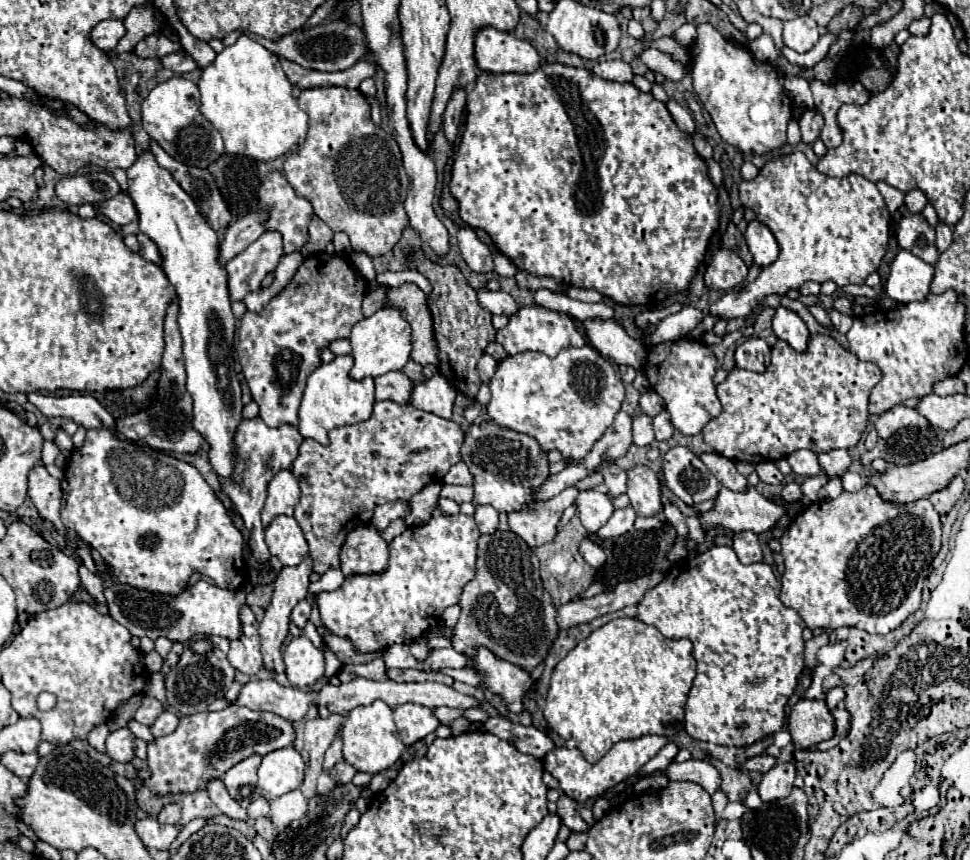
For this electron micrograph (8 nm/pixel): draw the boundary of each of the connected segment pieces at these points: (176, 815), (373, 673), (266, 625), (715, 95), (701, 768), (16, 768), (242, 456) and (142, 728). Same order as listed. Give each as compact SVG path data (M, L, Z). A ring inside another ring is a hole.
M177 803L165 805L165 807L163 807L163 811L157 815L157 821L159 821L161 825L165 825L165 823L177 825L177 823L179 823L179 819L181 819L181 807L179 807Z
M379 657L367 665L353 665L353 667L347 667L347 671L359 675L359 677L365 677L365 679L373 679L373 681L383 681L387 679L387 667L385 667L385 661Z
M305 557L301 561L301 565L297 567L283 567L281 573L275 579L275 593L273 593L273 601L271 605L265 609L265 617L259 623L259 635L261 635L261 647L263 647L263 667L275 673L283 673L285 665L283 665L283 657L281 657L281 645L285 641L285 637L289 635L289 615L291 609L307 597L307 587L309 587L309 575L311 575L311 557Z
M711 23L697 25L697 33L693 43L693 87L721 139L739 149L741 155L763 157L781 149L787 143L785 129L793 117L793 101L783 91L783 75L769 63L757 67L749 51L729 43Z
M689 759L685 763L671 763L665 769L665 773L671 781L693 781L711 795L721 785L719 771L709 761L701 761L701 759Z
M7 751L5 755L1 755L1 763L9 769L9 771L13 771L17 777L21 777L23 781L27 781L31 775L33 775L33 771L35 771L35 767L37 767L37 761L39 761L39 755L37 755L37 751L33 751L33 753L15 753L15 751Z
M255 417L255 419L239 421L233 441L235 441L235 467L231 477L227 479L219 477L219 483L223 493L233 501L235 509L241 513L245 527L251 533L249 545L253 549L253 555L259 561L267 561L271 555L269 555L269 549L265 543L265 531L261 525L261 509L267 497L267 483L273 479L275 473L283 469L291 469L291 463L299 455L299 445L303 443L303 435L297 431L297 427L291 427L291 425L267 427L261 417Z
M129 719L127 727L129 727L129 731L131 731L135 737L145 739L147 743L151 743L151 741L153 741L153 735L151 735L151 731L149 731L149 727L147 727L147 725L141 725L141 723L137 723L135 719ZM149 739L151 739L151 741L149 741Z

